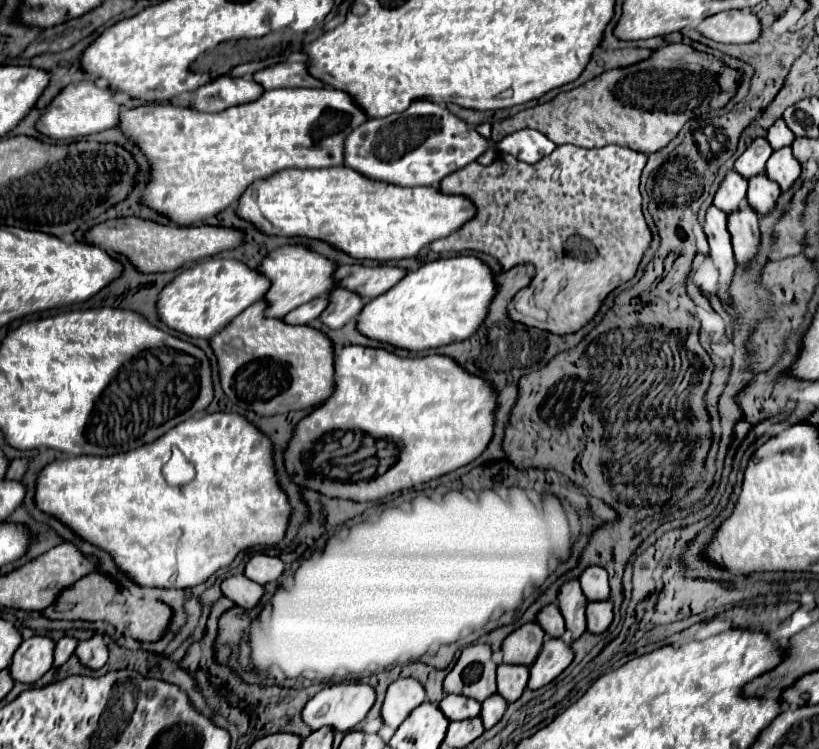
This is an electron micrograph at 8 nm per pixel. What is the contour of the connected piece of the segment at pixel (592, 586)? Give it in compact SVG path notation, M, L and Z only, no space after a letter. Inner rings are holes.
M588 566L582 574L580 574L580 586L584 590L584 596L590 602L596 600L608 600L610 598L610 586L608 586L608 574L604 568L600 566Z

